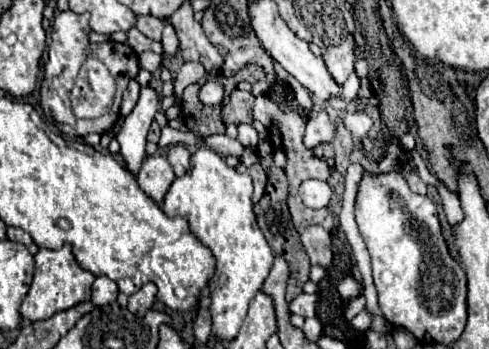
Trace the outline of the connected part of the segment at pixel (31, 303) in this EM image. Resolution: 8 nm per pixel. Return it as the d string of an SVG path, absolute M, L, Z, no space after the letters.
M64 243L60 249L40 249L34 255L34 261L36 261L34 281L20 305L22 317L26 317L30 321L50 319L54 313L70 309L82 301L90 299L90 287L96 277L78 265L78 261L72 255L70 243Z

